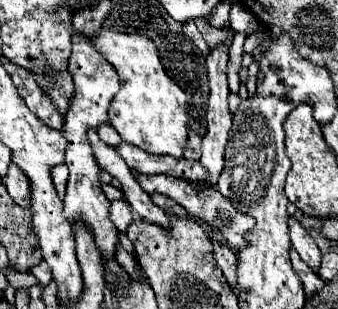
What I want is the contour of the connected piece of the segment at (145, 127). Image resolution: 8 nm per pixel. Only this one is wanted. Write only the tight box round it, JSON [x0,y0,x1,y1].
[90,29,188,159]

